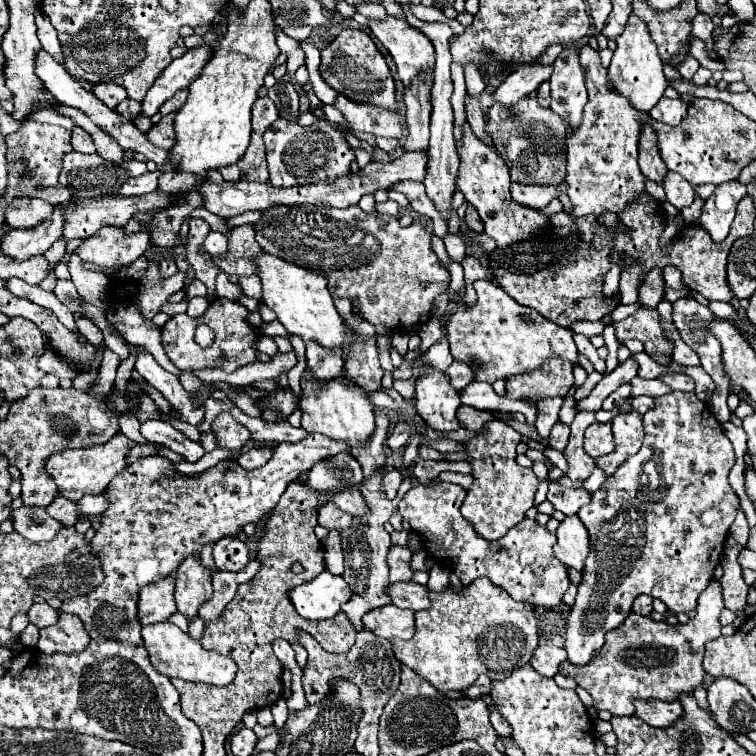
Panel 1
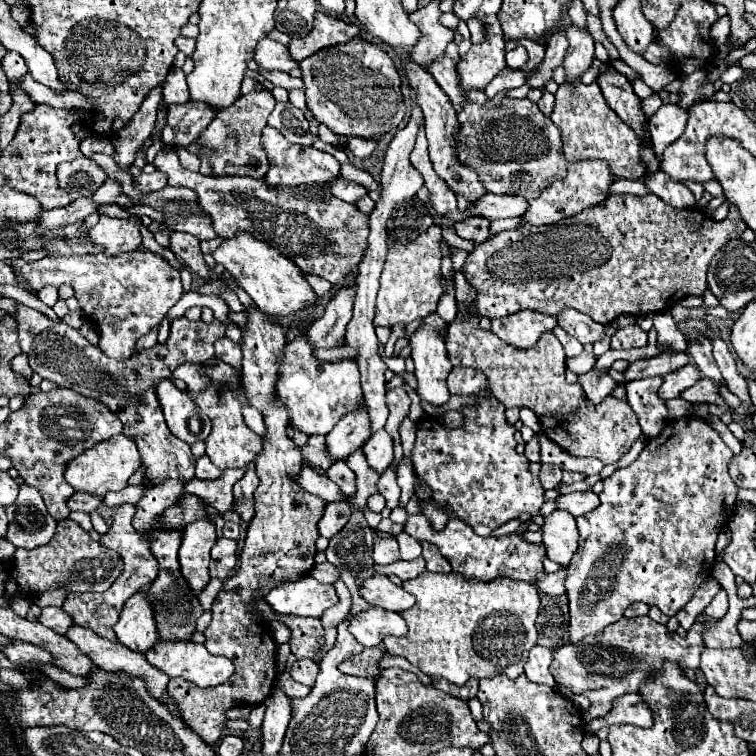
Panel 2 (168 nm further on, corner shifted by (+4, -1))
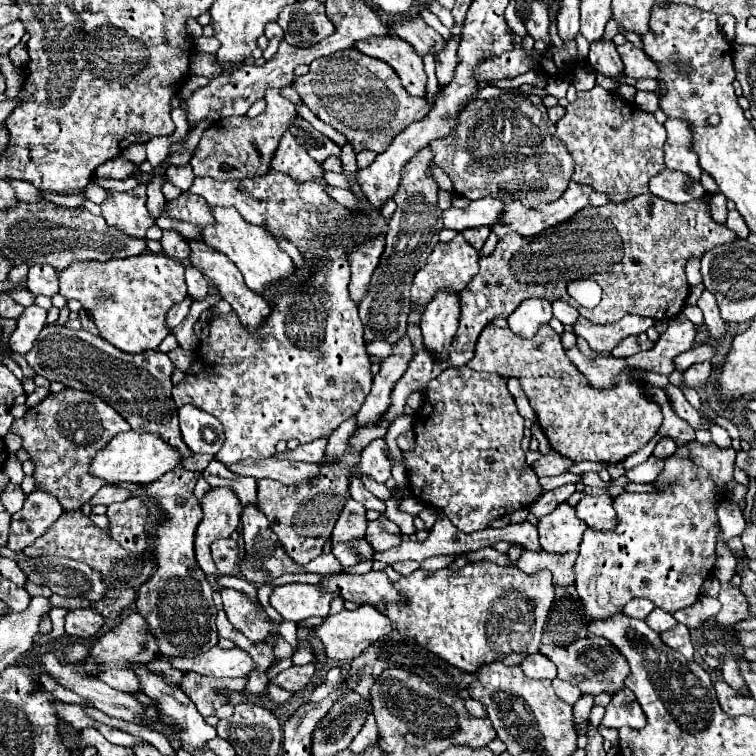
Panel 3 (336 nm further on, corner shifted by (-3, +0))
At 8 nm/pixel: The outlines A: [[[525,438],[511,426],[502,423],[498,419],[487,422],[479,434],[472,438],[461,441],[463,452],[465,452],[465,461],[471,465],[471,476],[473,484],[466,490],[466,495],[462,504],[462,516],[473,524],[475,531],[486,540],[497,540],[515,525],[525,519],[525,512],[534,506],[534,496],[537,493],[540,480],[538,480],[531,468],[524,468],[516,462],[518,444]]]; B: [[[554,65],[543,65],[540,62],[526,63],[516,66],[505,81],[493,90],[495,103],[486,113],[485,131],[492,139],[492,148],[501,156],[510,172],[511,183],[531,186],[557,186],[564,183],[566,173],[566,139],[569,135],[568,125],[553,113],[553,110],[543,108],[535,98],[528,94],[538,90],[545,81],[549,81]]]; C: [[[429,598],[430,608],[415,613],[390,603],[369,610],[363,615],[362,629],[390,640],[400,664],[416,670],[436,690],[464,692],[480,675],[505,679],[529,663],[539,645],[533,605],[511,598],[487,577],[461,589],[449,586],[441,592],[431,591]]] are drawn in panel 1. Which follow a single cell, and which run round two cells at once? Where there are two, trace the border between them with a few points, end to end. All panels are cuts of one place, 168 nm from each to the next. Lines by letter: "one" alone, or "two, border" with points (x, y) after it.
A: one
B: two, border (526, 97), (519, 99), (513, 105), (503, 105), (498, 101), (495, 102)
C: two, border (414, 613), (415, 629), (412, 636), (408, 639), (396, 636), (389, 639)

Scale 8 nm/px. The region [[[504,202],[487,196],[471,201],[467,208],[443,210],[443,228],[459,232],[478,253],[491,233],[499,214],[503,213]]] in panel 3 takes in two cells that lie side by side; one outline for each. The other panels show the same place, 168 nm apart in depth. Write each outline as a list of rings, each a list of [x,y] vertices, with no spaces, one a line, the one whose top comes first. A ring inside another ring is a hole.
[[[487,196],[471,201],[467,208],[449,208],[443,210],[443,228],[463,232],[469,228],[492,227],[499,214],[503,213],[504,202]]]
[[[488,226],[476,229],[469,228],[469,230],[463,230],[463,232],[461,232],[466,242],[476,249],[478,253],[482,250],[482,246],[484,246],[484,243],[486,242],[488,236],[490,236],[490,233],[491,227]]]

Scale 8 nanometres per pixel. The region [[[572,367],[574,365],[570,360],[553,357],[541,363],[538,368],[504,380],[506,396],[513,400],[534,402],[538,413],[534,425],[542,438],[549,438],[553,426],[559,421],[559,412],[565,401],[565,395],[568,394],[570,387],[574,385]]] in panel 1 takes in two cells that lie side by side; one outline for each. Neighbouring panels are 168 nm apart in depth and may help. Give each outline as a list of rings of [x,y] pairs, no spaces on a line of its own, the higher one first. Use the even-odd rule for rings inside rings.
[[[550,358],[538,368],[505,379],[506,396],[534,404],[545,398],[565,397],[574,385],[572,367],[570,360]]]
[[[565,397],[545,398],[535,404],[537,408],[537,415],[535,419],[535,427],[539,436],[542,438],[549,438],[553,426],[559,421],[559,412],[563,406]]]

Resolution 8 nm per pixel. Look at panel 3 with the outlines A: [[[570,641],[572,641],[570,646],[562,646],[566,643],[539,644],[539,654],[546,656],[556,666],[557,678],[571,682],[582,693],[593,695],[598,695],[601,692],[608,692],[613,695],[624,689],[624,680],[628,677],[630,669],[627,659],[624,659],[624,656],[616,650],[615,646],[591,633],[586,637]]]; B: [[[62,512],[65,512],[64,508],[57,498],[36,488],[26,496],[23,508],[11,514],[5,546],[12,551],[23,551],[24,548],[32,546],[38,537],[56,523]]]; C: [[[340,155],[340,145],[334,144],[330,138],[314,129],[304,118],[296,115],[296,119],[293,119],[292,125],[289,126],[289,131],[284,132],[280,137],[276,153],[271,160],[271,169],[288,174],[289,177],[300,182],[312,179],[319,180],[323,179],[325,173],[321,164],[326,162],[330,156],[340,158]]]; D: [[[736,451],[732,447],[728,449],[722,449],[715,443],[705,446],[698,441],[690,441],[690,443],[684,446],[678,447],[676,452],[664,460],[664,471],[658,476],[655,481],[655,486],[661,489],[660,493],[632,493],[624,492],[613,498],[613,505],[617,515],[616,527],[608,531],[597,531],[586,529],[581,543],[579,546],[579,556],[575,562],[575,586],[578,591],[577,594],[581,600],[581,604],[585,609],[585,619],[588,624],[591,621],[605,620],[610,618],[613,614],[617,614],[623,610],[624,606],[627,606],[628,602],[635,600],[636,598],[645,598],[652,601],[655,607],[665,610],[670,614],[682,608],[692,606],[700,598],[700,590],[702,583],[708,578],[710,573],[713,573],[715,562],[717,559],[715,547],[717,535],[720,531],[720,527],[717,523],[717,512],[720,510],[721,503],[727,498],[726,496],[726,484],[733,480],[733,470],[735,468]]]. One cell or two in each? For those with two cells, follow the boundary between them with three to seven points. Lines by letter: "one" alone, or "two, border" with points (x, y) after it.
A: one
B: one
C: two, border (289, 130), (307, 153), (321, 163)
D: one

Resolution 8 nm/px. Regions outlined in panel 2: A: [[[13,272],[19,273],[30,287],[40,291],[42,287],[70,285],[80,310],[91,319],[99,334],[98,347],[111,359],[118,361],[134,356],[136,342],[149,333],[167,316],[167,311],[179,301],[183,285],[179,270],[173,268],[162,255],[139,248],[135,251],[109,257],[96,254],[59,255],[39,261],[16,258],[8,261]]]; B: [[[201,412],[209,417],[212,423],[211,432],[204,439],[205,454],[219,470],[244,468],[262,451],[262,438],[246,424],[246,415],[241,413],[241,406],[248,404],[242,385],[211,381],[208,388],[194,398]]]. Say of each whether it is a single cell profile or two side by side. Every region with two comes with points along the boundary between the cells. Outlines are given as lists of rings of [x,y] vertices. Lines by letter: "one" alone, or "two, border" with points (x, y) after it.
A: one
B: one

